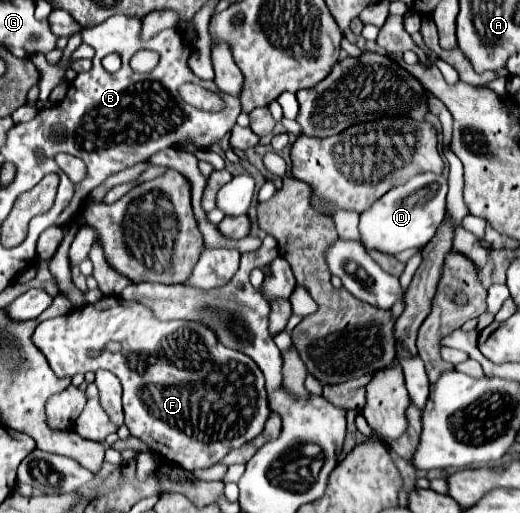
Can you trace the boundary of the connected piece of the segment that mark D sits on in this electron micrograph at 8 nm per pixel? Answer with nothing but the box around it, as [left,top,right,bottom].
[360,172,448,254]

